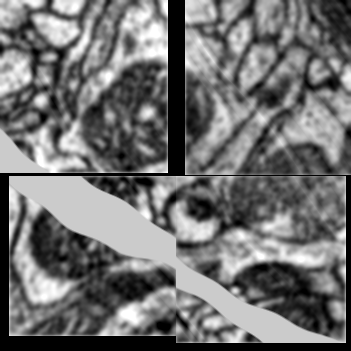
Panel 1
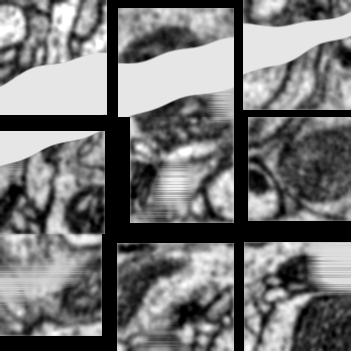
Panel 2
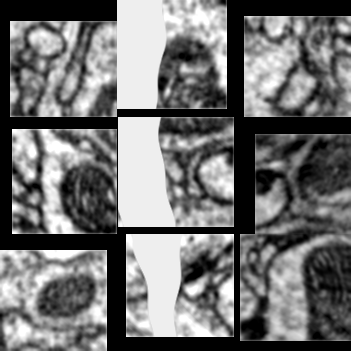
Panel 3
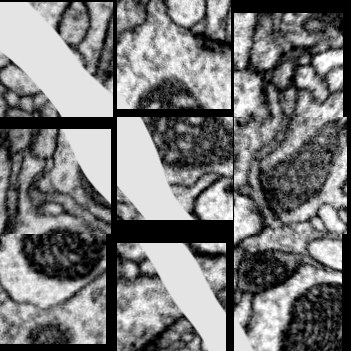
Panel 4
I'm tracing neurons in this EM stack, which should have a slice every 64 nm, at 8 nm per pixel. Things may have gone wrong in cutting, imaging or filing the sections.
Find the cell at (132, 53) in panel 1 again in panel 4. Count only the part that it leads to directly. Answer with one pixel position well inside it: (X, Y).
(187, 95)

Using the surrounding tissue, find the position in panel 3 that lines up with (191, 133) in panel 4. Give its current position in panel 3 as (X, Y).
(191, 102)

